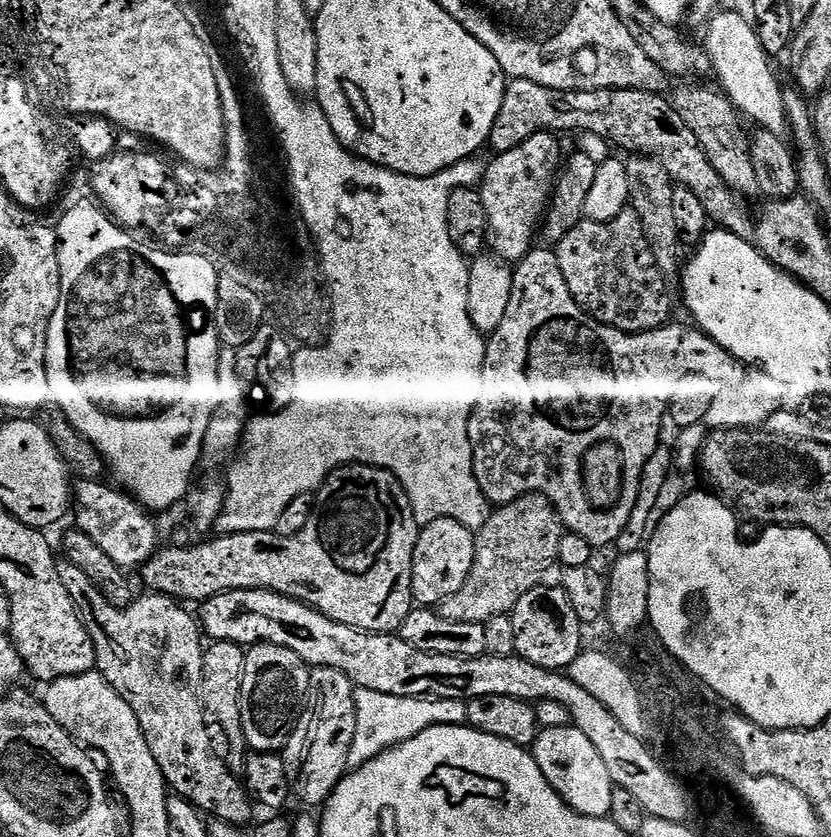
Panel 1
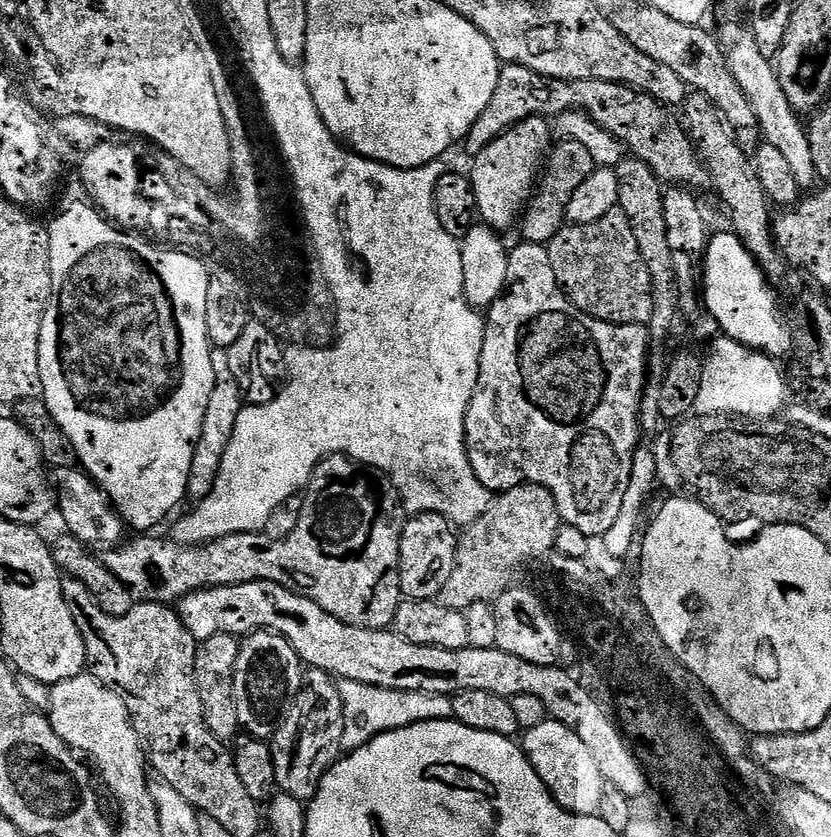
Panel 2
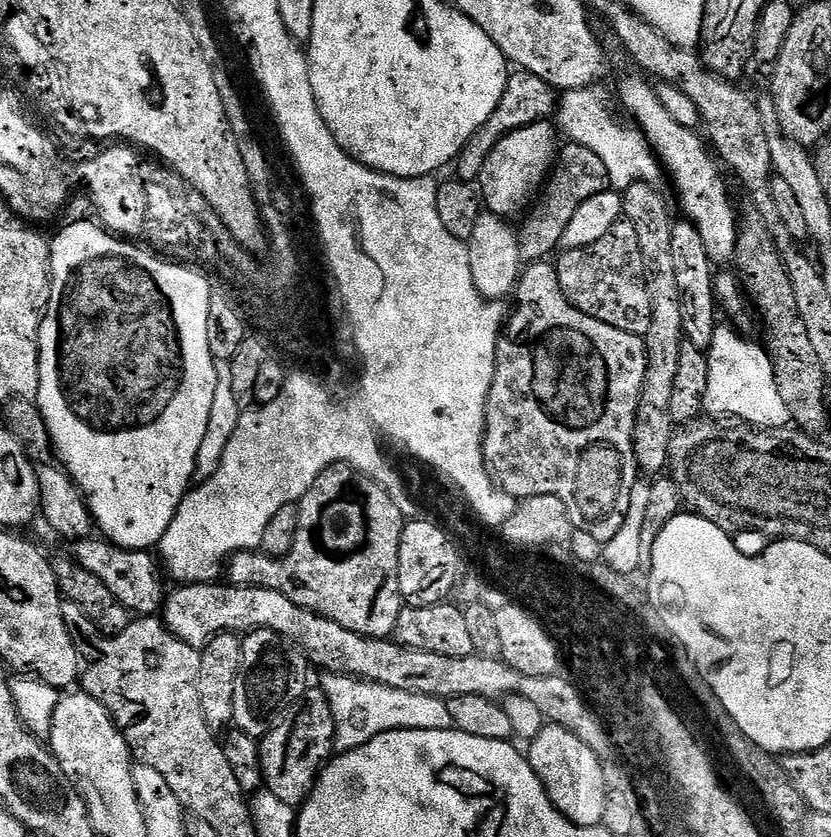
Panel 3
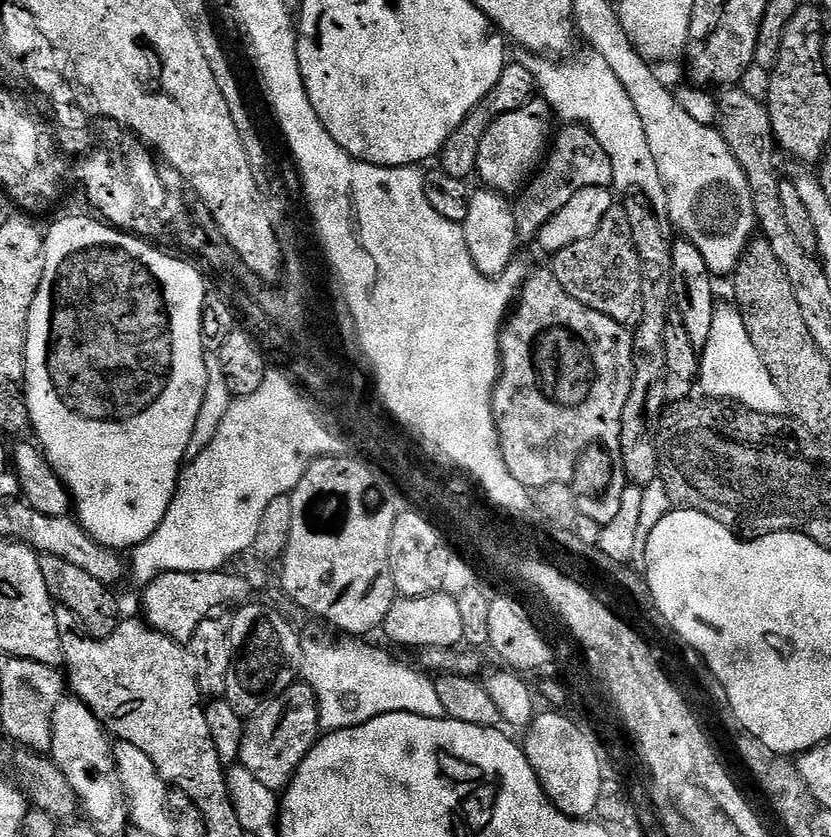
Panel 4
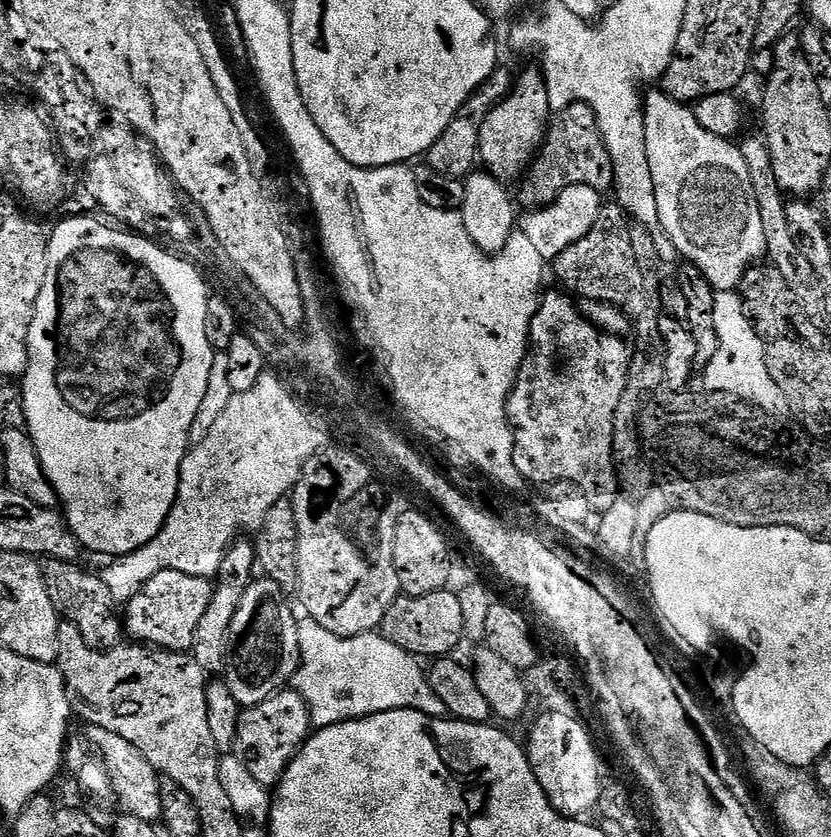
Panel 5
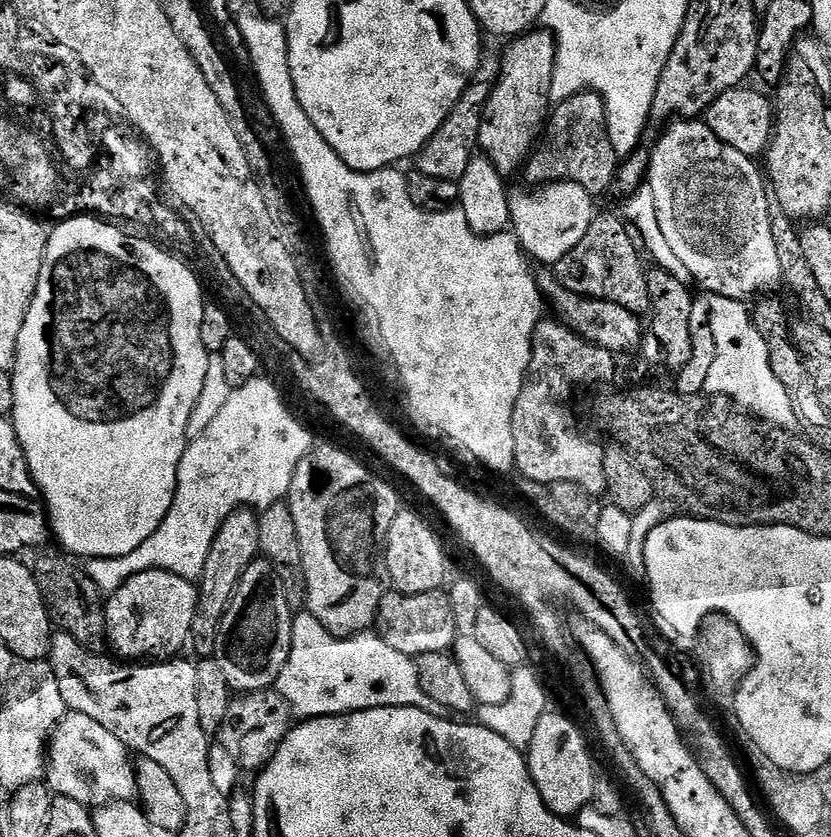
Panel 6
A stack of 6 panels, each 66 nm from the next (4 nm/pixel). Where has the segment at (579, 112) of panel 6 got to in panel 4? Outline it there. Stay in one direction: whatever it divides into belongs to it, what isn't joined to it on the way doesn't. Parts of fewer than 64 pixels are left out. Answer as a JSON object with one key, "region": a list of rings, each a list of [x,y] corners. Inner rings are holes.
{"region":[[[568,124],[559,132],[560,129],[551,141],[542,167],[515,197],[512,204],[516,239],[521,245],[528,244],[531,240],[533,243],[540,228],[546,226],[546,222],[550,222],[550,218],[558,214],[558,210],[562,210],[562,206],[566,206],[566,202],[570,202],[570,198],[578,194],[578,190],[607,188],[612,184],[610,158],[605,150],[602,150],[598,138],[594,138],[591,130],[583,124]]]}

